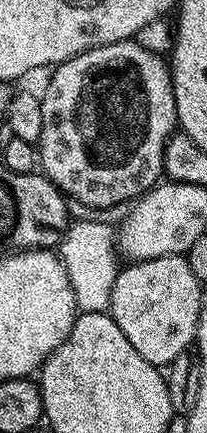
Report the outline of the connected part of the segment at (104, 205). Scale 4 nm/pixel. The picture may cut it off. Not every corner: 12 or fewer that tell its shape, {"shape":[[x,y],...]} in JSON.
{"shape":[[135,40],[49,74],[38,166],[131,203],[177,133],[169,63]]}

